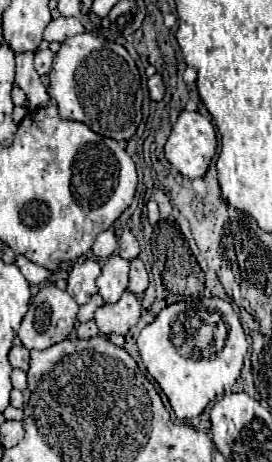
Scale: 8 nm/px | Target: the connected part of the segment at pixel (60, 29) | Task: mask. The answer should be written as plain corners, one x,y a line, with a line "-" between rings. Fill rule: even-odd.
58,17
58,19
52,19
48,23
48,27
44,31
44,39
48,43
52,43
52,41
62,43
64,39
68,39
72,35
78,35
82,31
84,31
84,27
76,17

